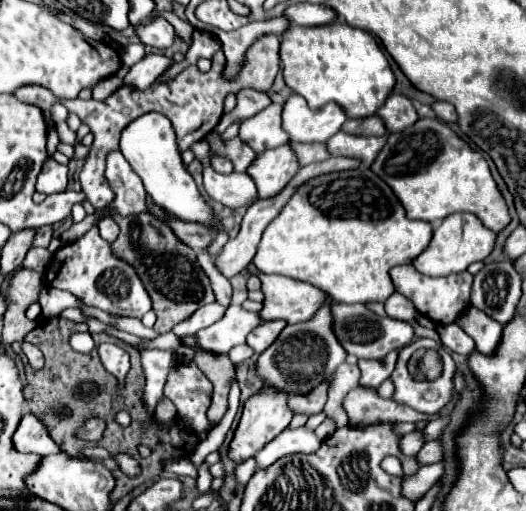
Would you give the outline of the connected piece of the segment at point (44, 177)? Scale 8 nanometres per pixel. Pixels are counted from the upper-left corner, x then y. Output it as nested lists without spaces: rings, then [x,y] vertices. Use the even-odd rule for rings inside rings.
[[[46,159],[44,167],[38,175],[38,181],[36,181],[36,191],[44,193],[44,195],[62,193],[62,191],[66,191],[66,185],[68,185],[68,167],[56,163],[54,159]],[[48,189],[52,189],[52,191],[48,191]]]

